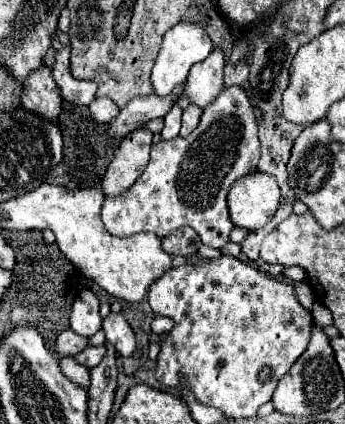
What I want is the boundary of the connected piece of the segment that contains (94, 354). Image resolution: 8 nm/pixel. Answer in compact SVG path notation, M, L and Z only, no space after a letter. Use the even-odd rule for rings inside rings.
M87 346L83 352L79 352L75 358L79 364L87 366L87 368L95 368L101 358L105 356L105 346Z

